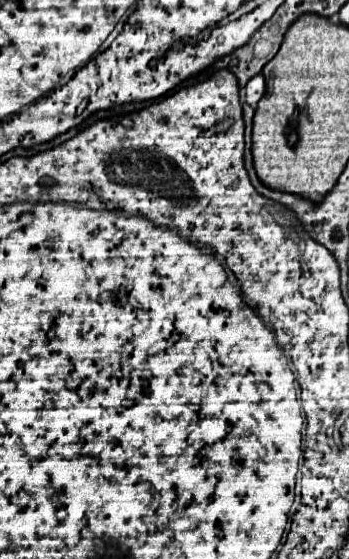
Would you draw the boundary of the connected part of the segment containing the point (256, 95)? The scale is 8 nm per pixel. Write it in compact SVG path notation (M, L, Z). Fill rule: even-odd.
M255 75L247 85L245 85L245 101L255 107L259 103L259 99L265 93L265 79L263 75Z

